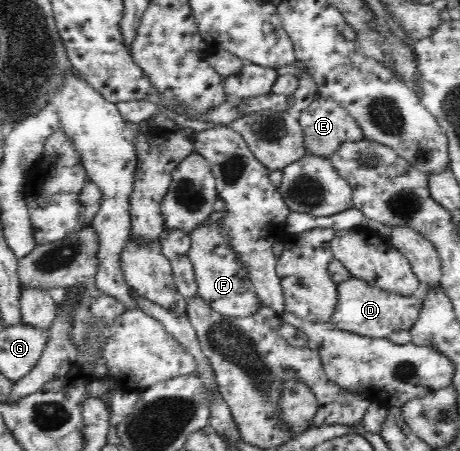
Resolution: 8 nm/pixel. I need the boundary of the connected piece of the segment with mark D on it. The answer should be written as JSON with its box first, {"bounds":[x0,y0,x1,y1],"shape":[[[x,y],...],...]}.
{"bounds":[330,277,423,338],"shape":[[[351,277],[347,279],[347,281],[339,283],[338,301],[339,303],[337,303],[337,308],[335,308],[335,313],[333,313],[330,322],[332,322],[339,330],[369,338],[388,338],[391,333],[399,332],[402,329],[410,331],[413,328],[413,325],[417,322],[417,319],[419,319],[423,305],[423,302],[417,300],[413,295],[403,297],[396,293],[387,293],[384,289],[374,285],[374,283],[367,283],[356,277]]]}

